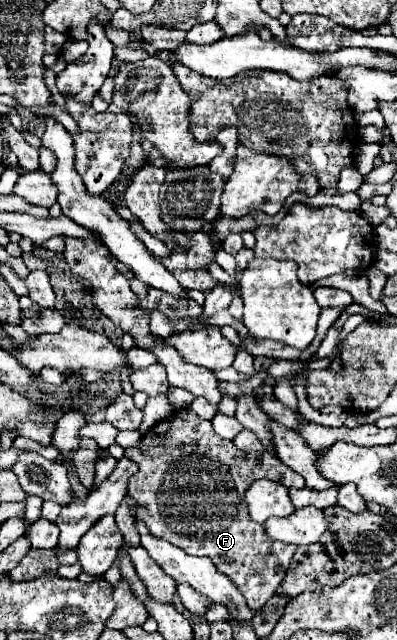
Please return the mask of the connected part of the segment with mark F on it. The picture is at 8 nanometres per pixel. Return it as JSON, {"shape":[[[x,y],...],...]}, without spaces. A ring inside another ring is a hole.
{"shape":[[[190,408],[174,410],[172,414],[168,414],[164,422],[154,424],[144,434],[144,438],[140,438],[136,446],[126,448],[126,452],[140,454],[140,470],[132,476],[132,496],[138,500],[138,518],[150,528],[150,534],[168,540],[184,552],[212,558],[218,570],[238,586],[246,604],[254,612],[258,612],[258,608],[262,608],[276,594],[296,552],[296,546],[270,540],[266,536],[266,528],[250,520],[244,492],[252,482],[260,478],[270,478],[286,486],[302,488],[306,486],[302,476],[298,476],[292,468],[288,468],[268,452],[246,454],[238,450],[230,440],[222,440],[214,432],[212,424],[196,416],[196,412],[192,412]]]}

